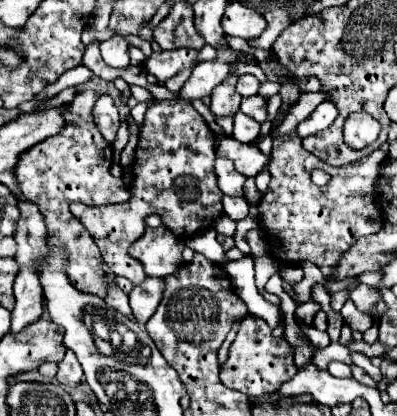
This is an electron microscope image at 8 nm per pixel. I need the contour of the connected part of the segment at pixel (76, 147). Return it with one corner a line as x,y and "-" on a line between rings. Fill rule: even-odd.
82,90
68,104
64,130
42,140
26,154
22,154
22,160
16,166
16,178
22,188
22,196
40,206
40,212
46,218
48,236
60,240
70,250
70,282
80,292
90,292
104,298
108,292
108,284
114,282
114,276
108,274
108,268
98,252
98,244
94,244
90,232
86,232
86,228
82,228
82,222
76,220
76,216
72,216
70,212
72,202
80,202
86,206
108,206
130,200
130,190
124,188
122,178
114,178
110,174
112,146
104,140
92,120
92,108
96,100
98,94
94,90

